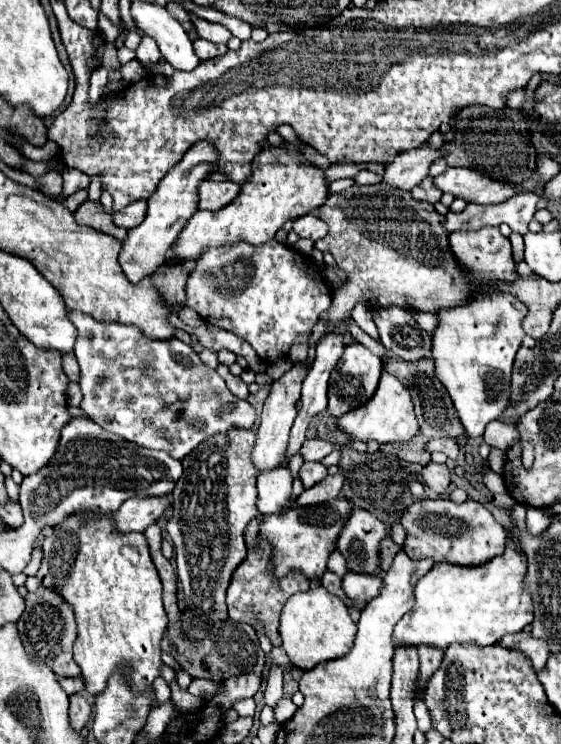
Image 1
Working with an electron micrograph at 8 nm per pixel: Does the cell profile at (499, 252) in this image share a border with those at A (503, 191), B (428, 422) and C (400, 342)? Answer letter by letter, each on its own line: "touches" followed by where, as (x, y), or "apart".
A: apart
B: touches (447, 393)
C: touches (431, 344)

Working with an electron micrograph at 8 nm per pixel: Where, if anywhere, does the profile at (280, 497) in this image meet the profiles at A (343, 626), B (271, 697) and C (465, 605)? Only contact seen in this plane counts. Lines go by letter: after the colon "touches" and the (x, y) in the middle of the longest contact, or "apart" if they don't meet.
A: apart
B: apart
C: apart

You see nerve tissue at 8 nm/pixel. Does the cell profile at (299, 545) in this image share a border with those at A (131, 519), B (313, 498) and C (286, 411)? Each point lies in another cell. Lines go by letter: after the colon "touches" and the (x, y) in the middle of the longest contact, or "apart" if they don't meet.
A: apart
B: touches (318, 503)
C: apart

